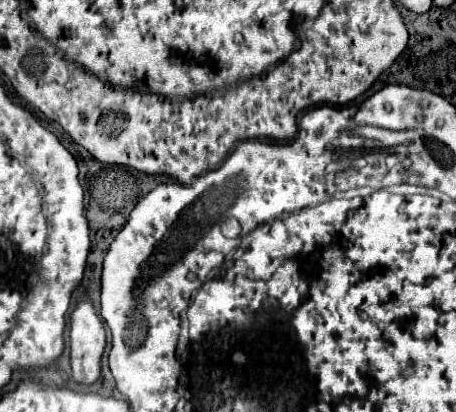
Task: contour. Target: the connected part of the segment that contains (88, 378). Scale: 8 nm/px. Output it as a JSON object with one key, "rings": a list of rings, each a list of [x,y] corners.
{"rings":[[[84,294],[70,314],[72,378],[90,386],[100,376],[100,358],[106,348],[106,330],[92,300]]]}

